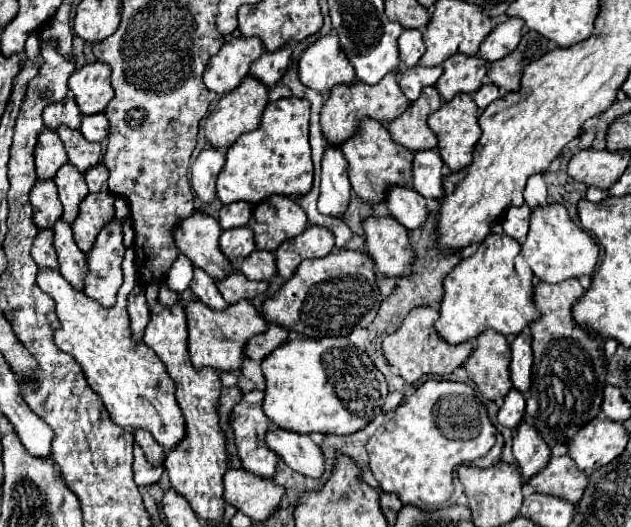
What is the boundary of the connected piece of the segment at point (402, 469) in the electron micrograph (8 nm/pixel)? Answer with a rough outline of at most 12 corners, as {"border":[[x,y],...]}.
{"border":[[426,381],[368,439],[384,493],[448,507],[504,439],[476,391]]}

